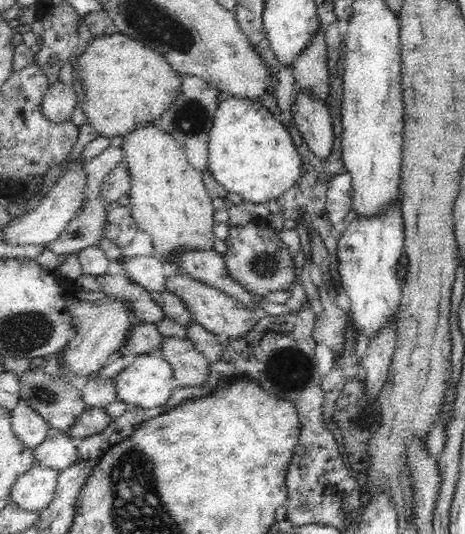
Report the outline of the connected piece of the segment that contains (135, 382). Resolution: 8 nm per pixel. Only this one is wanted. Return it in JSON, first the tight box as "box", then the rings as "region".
{"box":[116,349,177,408],"region":[[[161,349],[136,355],[116,378],[119,400],[141,408],[157,408],[169,402],[177,387],[173,368]]]}

